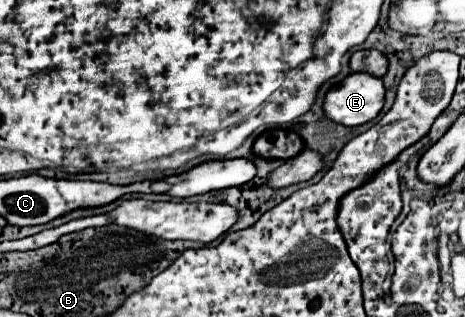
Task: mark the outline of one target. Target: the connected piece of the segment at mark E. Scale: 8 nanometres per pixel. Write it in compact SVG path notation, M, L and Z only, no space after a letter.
M366 72L350 74L344 84L326 94L324 112L338 124L360 126L380 114L384 96L386 88L382 84L382 78L374 78Z

